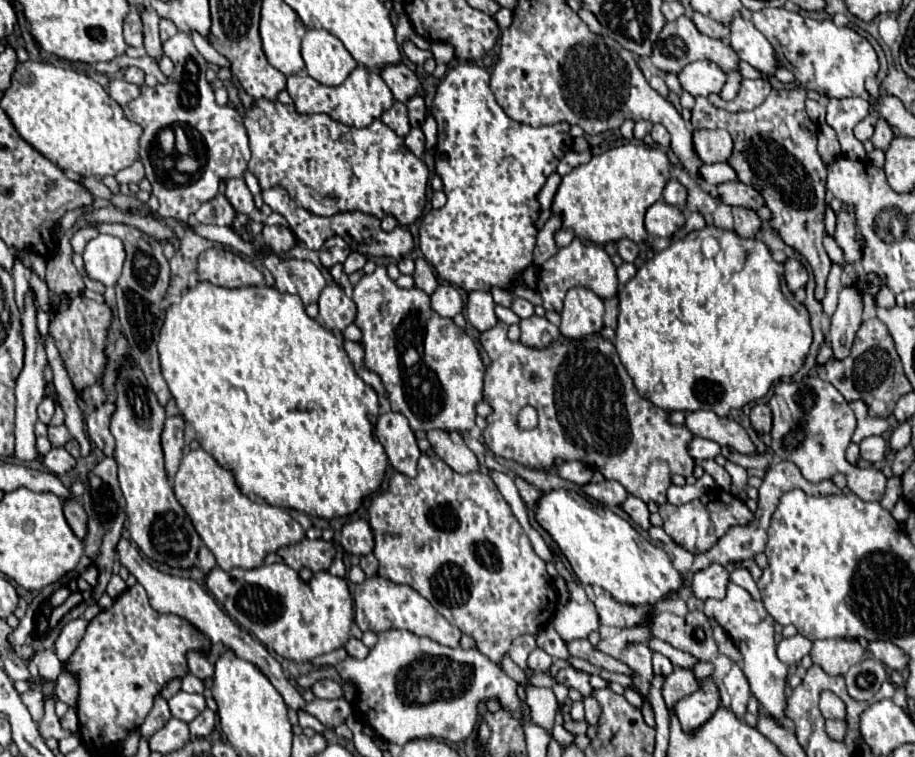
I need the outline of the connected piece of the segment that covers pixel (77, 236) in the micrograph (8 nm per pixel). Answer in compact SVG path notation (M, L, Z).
M78 228L78 230L72 234L72 238L70 238L70 246L72 246L74 252L80 254L80 252L84 250L86 242L92 240L92 238L96 238L96 236L98 236L98 232L96 232L94 228Z

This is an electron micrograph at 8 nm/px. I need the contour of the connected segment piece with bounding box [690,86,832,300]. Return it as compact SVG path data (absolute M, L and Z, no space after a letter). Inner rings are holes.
M802 86L794 90L772 90L764 104L750 112L726 112L712 106L708 98L698 96L690 122L692 128L724 128L730 132L734 140L730 166L736 170L740 182L756 188L764 196L764 204L772 212L768 226L810 262L816 278L816 298L822 300L826 294L826 276L832 266L822 248L828 170L816 150L818 124L808 118L804 100L806 88ZM764 122L772 124L772 130L766 134L762 126Z

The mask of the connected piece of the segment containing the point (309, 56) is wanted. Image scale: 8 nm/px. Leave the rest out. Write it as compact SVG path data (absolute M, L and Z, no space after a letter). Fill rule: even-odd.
M310 28L302 40L302 58L308 74L326 84L338 86L358 66L344 44L326 30Z

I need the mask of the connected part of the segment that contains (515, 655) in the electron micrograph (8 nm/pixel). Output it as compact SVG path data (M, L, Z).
M524 634L518 636L514 642L512 642L512 660L524 670L526 668L526 658L528 654L536 648L535 637L530 634Z

